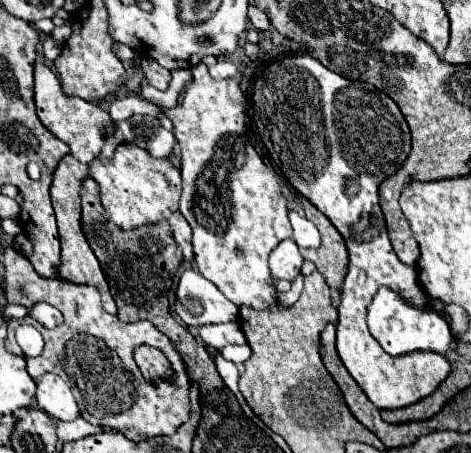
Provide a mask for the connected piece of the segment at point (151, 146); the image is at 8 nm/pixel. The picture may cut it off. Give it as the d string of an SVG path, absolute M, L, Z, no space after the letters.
M132 116L130 120L118 124L114 138L106 138L106 144L100 152L100 158L104 158L104 156L110 158L114 148L120 146L122 142L144 148L154 158L166 158L172 152L176 138L170 130L162 128L158 118L154 118L154 116Z

